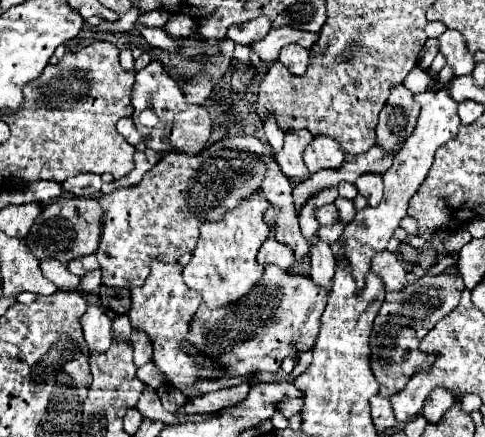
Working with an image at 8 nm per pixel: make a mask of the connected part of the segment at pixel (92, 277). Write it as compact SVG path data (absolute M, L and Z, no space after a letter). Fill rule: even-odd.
M98 268L98 270L94 270L94 272L86 272L86 276L82 276L82 290L84 292L94 292L96 288L100 288L100 274L102 274L102 270Z

